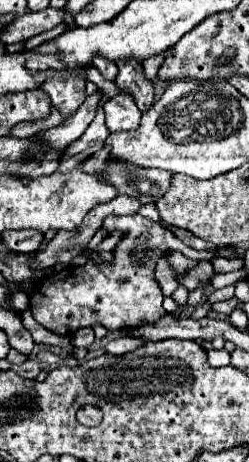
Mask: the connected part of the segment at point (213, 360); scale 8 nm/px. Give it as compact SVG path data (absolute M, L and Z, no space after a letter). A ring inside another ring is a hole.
M223 349L223 351L209 351L207 357L209 357L209 365L211 367L225 367L229 363L227 349Z

